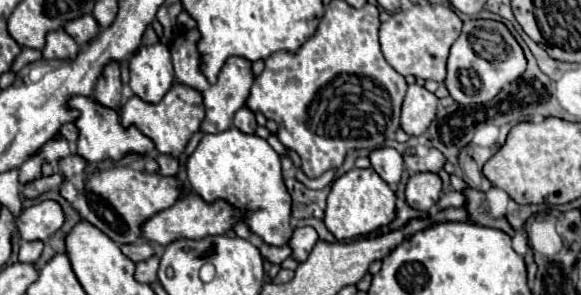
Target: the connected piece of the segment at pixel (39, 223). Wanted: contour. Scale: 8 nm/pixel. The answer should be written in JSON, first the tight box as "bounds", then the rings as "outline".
{"bounds":[17,200,63,240],"outline":[[[43,200],[23,210],[17,220],[21,238],[25,240],[47,240],[63,226],[63,208],[55,200]]]}

